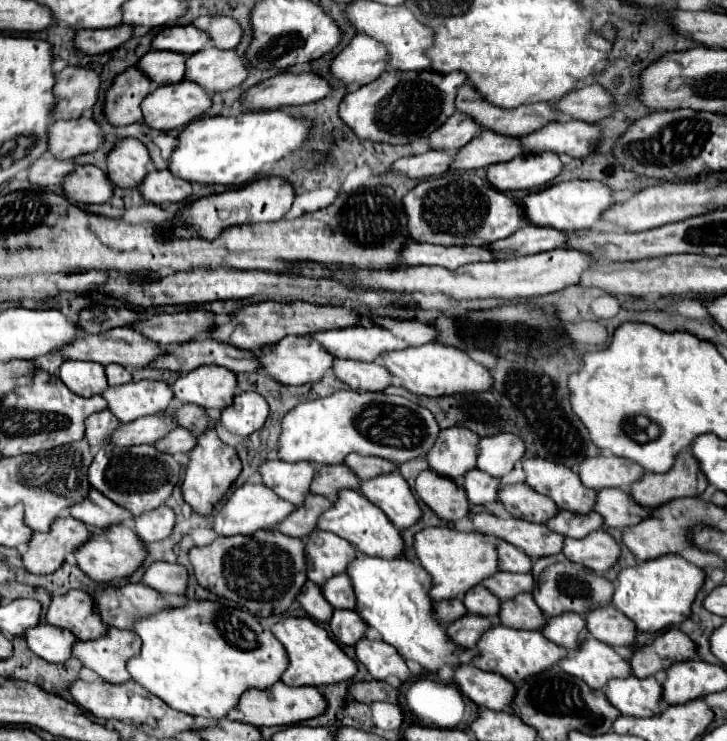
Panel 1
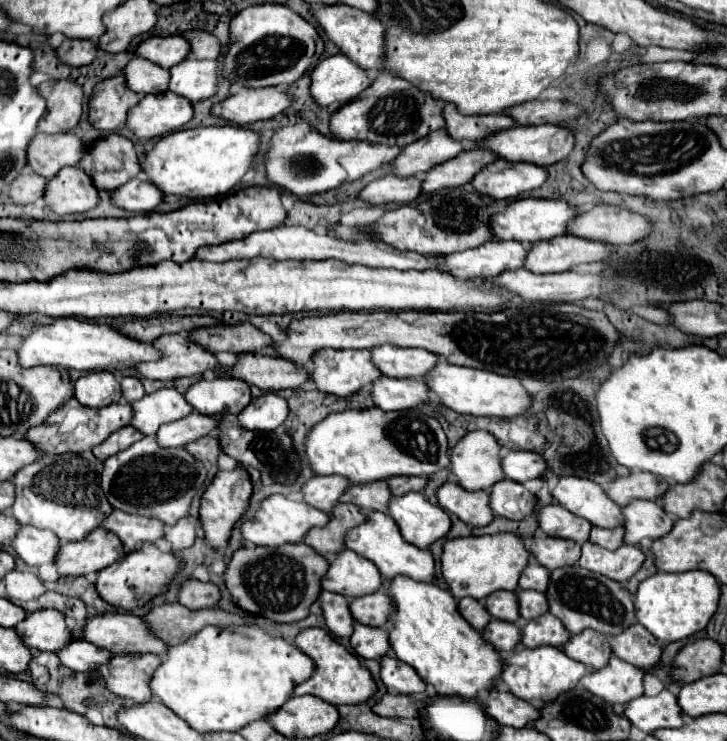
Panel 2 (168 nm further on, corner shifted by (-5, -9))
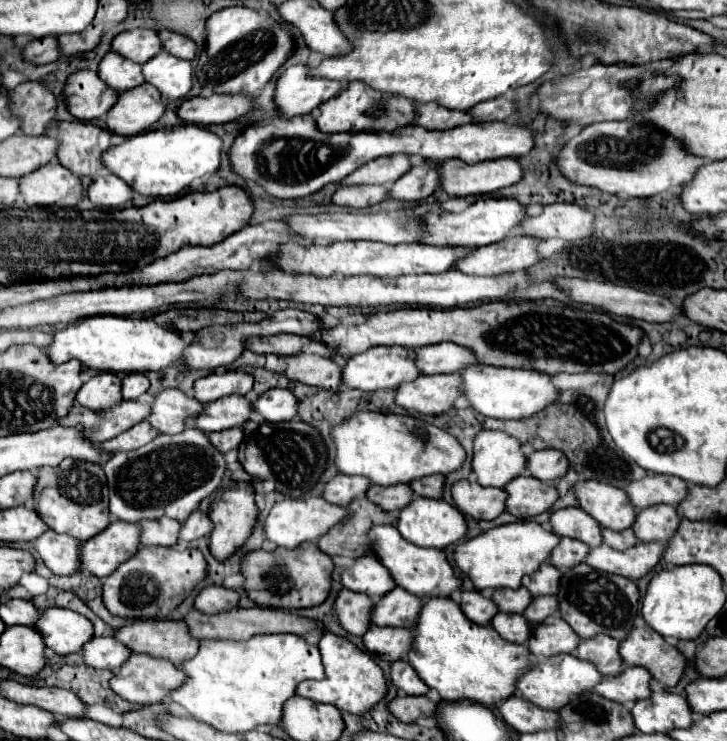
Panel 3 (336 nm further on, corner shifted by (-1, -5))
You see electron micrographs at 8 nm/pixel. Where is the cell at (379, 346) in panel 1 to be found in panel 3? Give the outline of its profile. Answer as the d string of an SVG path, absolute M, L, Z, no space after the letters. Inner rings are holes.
M459 344L415 348L415 362L423 374L453 374L467 368L467 364L477 364L469 348L461 348Z

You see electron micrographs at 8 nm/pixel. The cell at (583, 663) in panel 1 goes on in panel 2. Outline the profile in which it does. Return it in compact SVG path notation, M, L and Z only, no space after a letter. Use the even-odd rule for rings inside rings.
M611 656L609 664L589 672L581 678L581 686L585 686L595 696L601 696L609 704L627 704L629 700L643 694L643 670Z

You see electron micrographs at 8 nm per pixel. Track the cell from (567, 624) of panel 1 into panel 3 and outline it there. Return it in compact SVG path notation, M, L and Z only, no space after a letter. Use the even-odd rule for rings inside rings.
M599 634L591 640L583 640L577 648L577 656L595 664L603 676L615 676L625 670L625 664L619 656L619 642L609 638L607 634Z

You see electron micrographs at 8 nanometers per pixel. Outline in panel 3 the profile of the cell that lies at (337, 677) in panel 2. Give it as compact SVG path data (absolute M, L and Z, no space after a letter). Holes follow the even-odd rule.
M331 632L323 634L319 640L319 650L323 656L323 666L325 666L325 680L305 680L297 686L297 694L303 698L309 698L313 702L323 702L323 704L333 704L341 712L349 714L363 714L367 708L373 708L377 702L381 702L387 696L387 682L383 676L383 670L379 664L373 660L371 654L363 652L357 648L353 642L347 638L335 636Z

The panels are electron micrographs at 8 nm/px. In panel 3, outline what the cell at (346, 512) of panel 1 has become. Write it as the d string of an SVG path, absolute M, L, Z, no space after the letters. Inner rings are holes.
M373 526L369 530L369 538L373 540L373 550L375 550L377 558L381 560L383 566L387 566L387 570L395 578L397 586L405 588L407 592L411 592L419 598L425 598L425 596L451 596L451 592L457 590L463 584L463 580L459 576L455 576L455 570L449 564L443 550L421 548L421 546L409 544L403 536L399 536L395 526Z

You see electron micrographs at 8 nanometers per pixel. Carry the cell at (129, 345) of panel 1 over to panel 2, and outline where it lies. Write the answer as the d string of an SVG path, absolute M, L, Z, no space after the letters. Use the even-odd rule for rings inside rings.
M165 334L153 340L153 348L161 352L161 358L135 366L135 372L149 380L167 382L181 376L203 374L217 366L211 352L189 342L183 334Z

